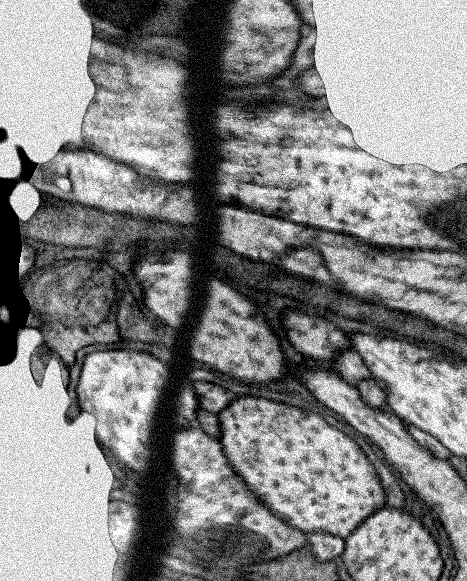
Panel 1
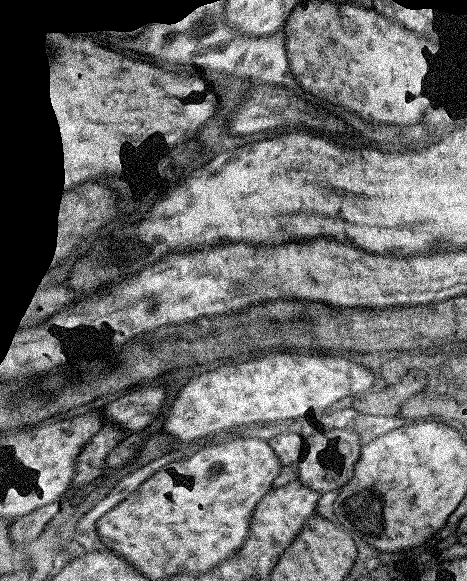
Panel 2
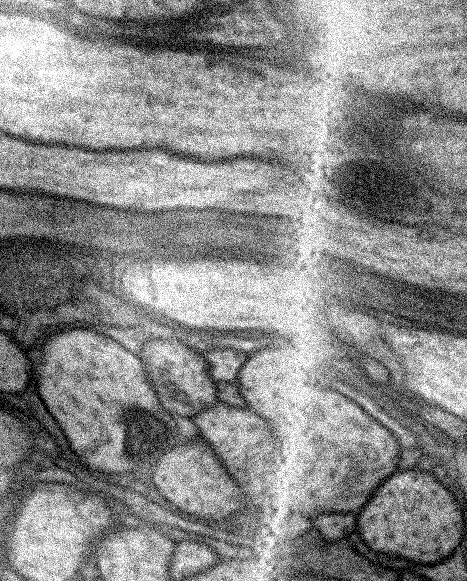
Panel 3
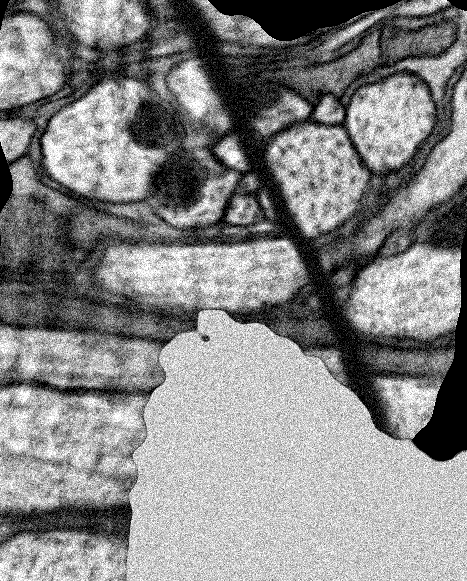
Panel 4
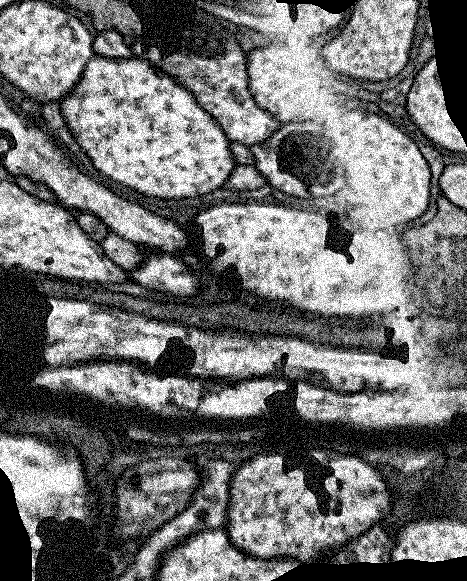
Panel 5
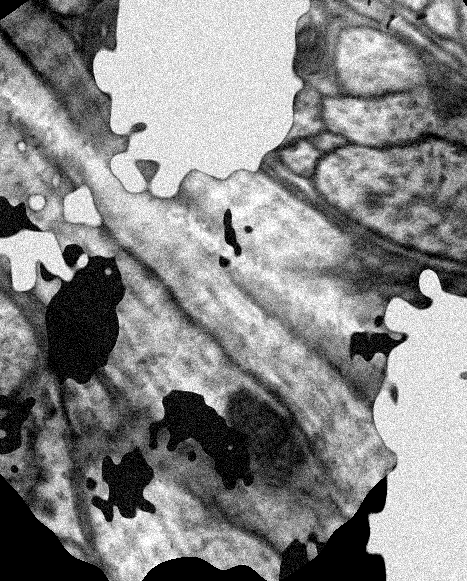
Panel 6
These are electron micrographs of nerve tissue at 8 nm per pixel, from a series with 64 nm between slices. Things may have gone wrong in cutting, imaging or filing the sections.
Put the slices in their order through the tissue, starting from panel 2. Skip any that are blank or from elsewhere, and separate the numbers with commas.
2, 3, 6, 4, 1, 5

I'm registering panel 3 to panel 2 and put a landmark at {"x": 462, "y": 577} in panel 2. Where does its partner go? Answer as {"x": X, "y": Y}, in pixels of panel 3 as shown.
{"x": 50, "y": 502}

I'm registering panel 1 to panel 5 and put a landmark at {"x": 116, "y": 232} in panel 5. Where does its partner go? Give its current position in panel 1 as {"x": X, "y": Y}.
{"x": 343, "y": 381}

